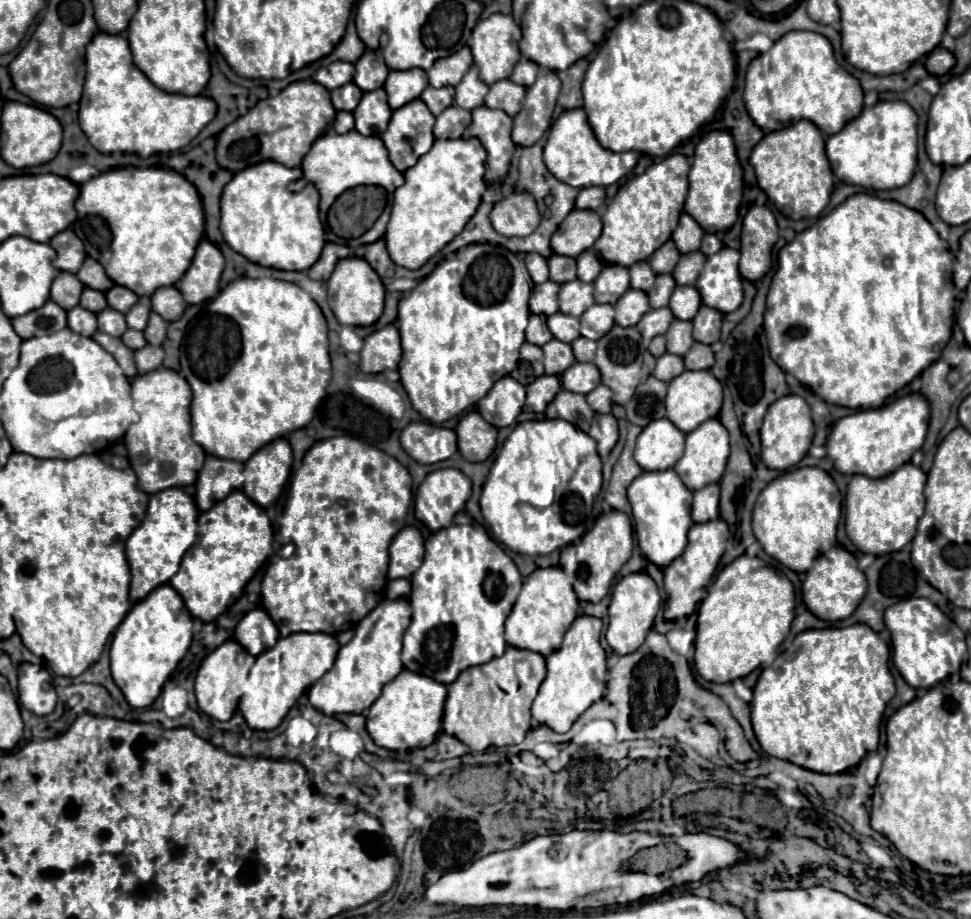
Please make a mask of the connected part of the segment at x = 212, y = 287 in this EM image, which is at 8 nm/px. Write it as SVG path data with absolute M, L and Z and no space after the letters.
M202 239L198 243L196 255L184 273L184 277L176 283L180 287L180 293L184 295L186 303L196 305L212 299L218 293L220 275L225 267L225 259L220 249L210 243L208 239Z

